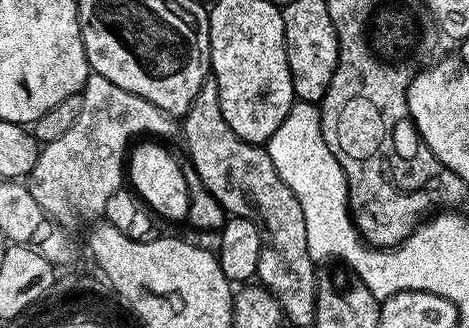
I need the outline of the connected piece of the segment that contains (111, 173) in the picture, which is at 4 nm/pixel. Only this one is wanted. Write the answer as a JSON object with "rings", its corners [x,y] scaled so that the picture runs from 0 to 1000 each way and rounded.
{"rings":[[[188,229],[173,284],[173,348],[164,372],[130,421],[90,442],[83,451],[83,479],[64,530],[53,543],[62,591],[70,591],[79,628],[115,680],[136,689],[154,689],[166,671],[194,671],[220,659],[224,628],[232,619],[232,601],[267,561],[267,479],[281,436],[279,415],[288,421],[348,421],[339,415],[380,418],[386,402],[375,357],[362,354],[352,335],[326,323],[309,299],[292,287],[275,287],[275,274],[258,274],[258,262],[241,262],[232,238]]]}

